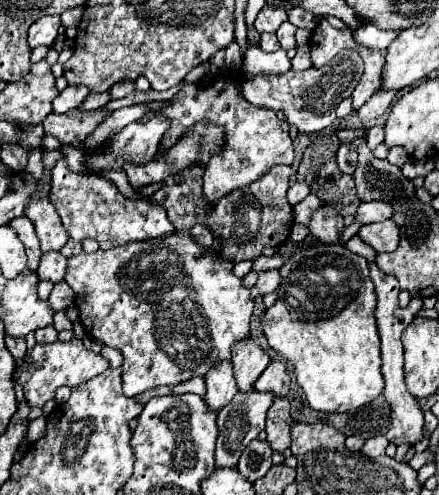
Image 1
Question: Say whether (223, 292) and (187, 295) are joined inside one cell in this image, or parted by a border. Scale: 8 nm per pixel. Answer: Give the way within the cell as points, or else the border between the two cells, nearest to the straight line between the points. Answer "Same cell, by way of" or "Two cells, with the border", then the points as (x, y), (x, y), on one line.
Same cell, by way of (206, 293)

